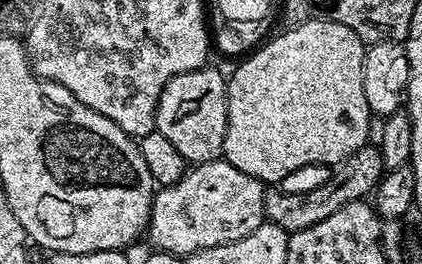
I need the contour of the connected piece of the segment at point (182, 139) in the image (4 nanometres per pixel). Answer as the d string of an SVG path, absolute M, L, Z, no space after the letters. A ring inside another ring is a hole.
M203 68L192 72L184 72L183 74L178 74L172 80L168 80L164 92L160 92L160 100L156 108L154 125L157 133L162 134L164 140L168 140L168 144L172 144L172 148L176 148L176 152L180 152L180 156L190 164L213 162L222 158L224 136L228 128L227 79L224 74L222 78L220 71L210 69Z

